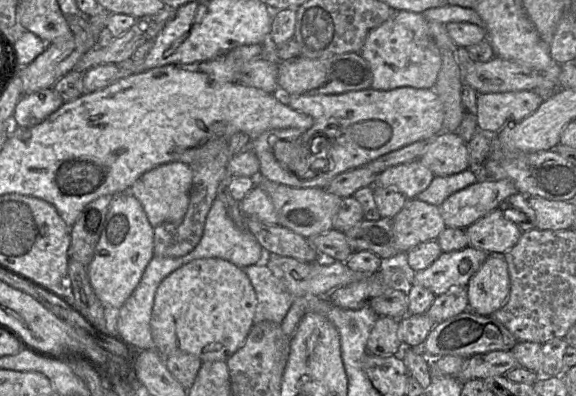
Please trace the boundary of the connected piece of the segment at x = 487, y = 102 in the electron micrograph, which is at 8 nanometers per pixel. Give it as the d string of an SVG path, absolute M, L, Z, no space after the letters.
M533 90L479 93L476 113L478 131L496 135L506 125L531 115L544 100Z

